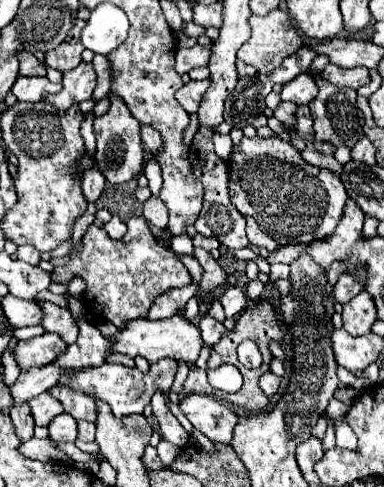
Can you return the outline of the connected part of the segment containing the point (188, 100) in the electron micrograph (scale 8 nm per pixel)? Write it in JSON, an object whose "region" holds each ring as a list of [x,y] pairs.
{"region":[[[191,80],[191,82],[187,82],[185,86],[181,86],[181,88],[177,90],[175,98],[177,98],[177,102],[185,108],[187,114],[195,114],[207,88],[209,88],[209,80],[203,80],[203,82]]]}

